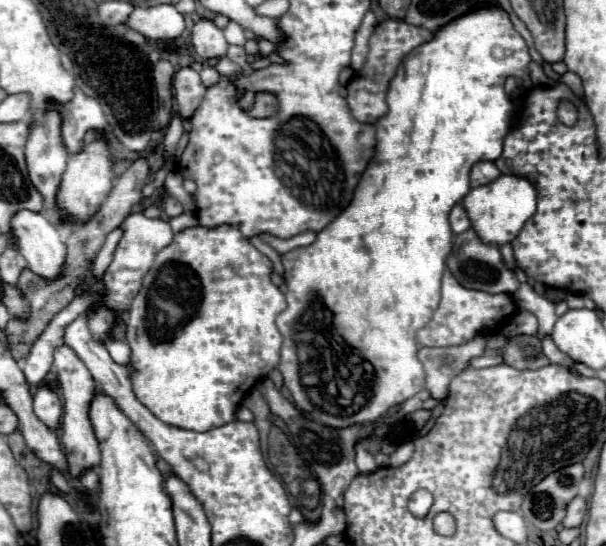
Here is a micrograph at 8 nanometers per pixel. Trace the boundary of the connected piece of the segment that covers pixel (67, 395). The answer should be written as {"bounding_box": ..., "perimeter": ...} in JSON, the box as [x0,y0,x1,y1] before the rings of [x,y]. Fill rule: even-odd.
{"bounding_box":[52,344,100,478],"perimeter":[[[64,344],[54,350],[52,372],[56,372],[56,376],[58,376],[62,398],[64,398],[64,414],[62,414],[62,422],[60,422],[60,442],[62,442],[66,460],[68,460],[70,476],[72,478],[80,478],[86,470],[90,470],[90,468],[100,464],[98,440],[94,436],[94,428],[92,428],[90,418],[88,418],[90,400],[96,394],[96,390],[100,390],[100,386],[92,378],[92,374],[88,372],[88,368],[82,364],[82,360]]]}

